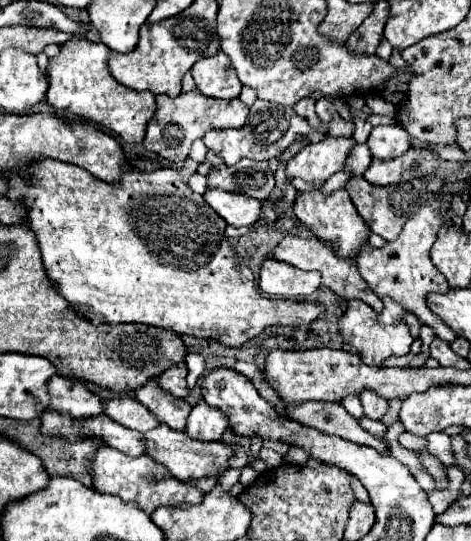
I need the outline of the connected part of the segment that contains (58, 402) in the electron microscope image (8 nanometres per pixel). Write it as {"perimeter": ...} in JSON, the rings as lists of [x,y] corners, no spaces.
{"perimeter":[[[53,375],[53,379],[49,381],[49,395],[51,395],[49,409],[67,413],[75,419],[101,415],[105,411],[103,399],[91,393],[79,379]]]}

